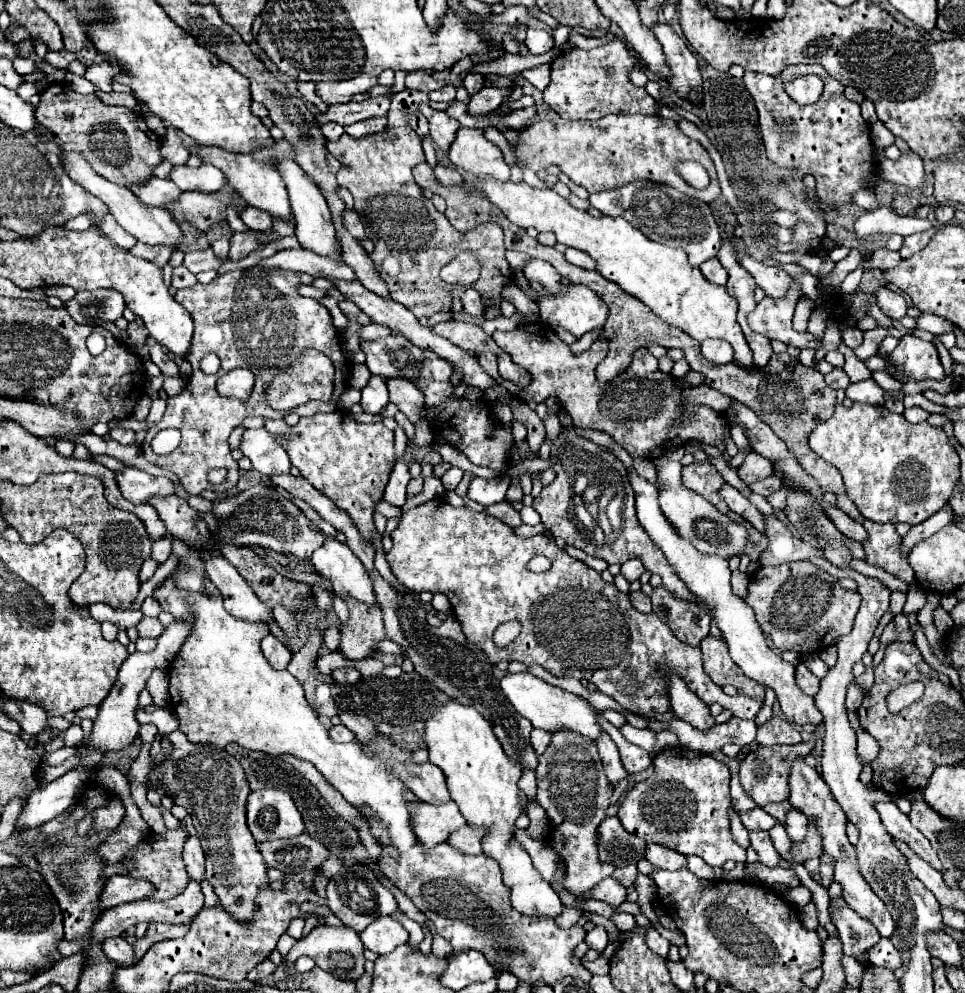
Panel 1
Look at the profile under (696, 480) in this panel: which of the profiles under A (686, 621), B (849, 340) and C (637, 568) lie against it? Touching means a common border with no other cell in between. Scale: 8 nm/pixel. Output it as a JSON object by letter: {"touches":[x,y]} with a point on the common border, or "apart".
{"A":"apart","B":"apart","C":"apart"}

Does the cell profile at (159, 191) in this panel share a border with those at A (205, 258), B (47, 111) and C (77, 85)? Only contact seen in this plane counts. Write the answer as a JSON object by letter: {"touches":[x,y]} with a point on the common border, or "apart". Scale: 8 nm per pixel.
{"A":"apart","B":{"touches":[142,184]},"C":"apart"}

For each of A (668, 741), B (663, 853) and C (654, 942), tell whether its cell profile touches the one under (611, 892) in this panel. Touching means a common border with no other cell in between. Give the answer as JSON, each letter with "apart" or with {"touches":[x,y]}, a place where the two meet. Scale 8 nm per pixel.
{"A":"apart","B":"apart","C":"apart"}

